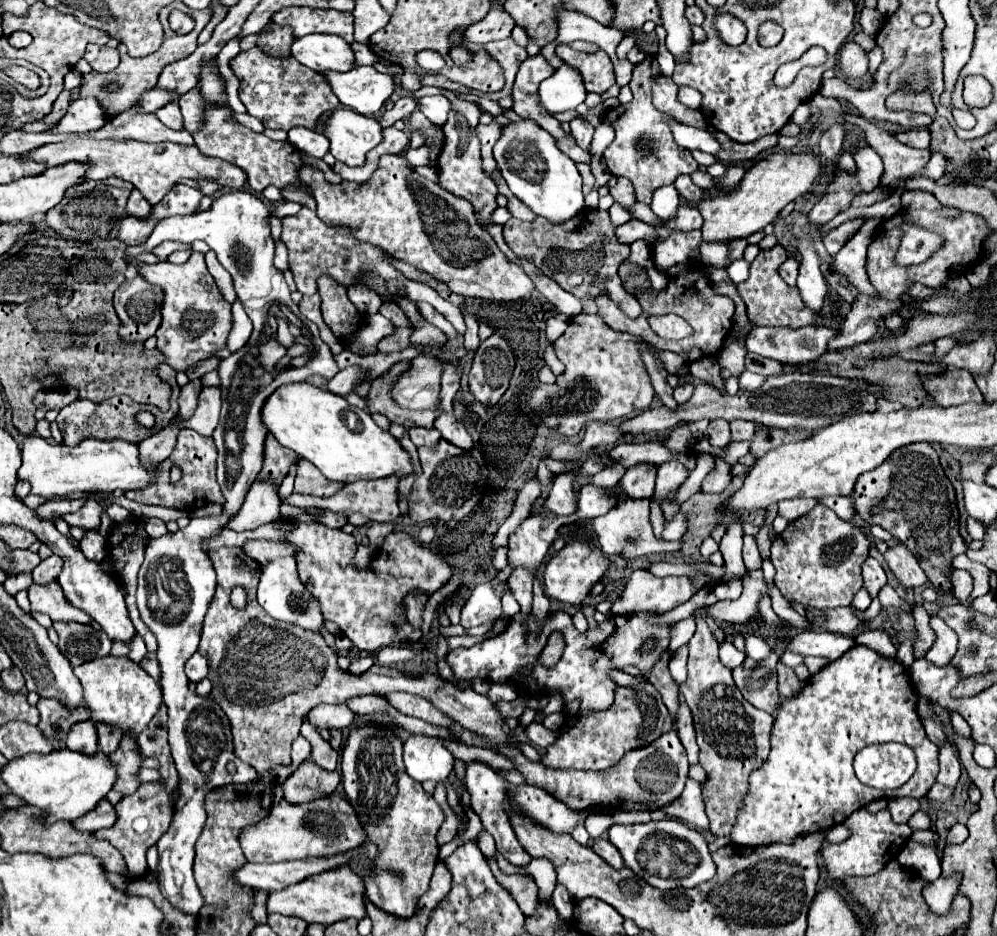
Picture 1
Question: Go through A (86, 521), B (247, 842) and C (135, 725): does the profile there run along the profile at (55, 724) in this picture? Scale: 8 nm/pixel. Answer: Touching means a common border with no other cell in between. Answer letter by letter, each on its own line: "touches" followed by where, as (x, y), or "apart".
A: apart
B: apart
C: touches (89, 710)

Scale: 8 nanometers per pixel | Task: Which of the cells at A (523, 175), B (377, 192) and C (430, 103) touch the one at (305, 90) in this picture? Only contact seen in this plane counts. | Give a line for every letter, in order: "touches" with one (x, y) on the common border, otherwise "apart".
A: apart
B: apart
C: apart

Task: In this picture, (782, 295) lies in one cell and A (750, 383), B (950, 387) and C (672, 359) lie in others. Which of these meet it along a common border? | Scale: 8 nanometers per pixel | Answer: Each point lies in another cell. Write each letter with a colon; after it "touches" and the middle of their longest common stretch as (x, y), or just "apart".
A: apart
B: apart
C: apart

